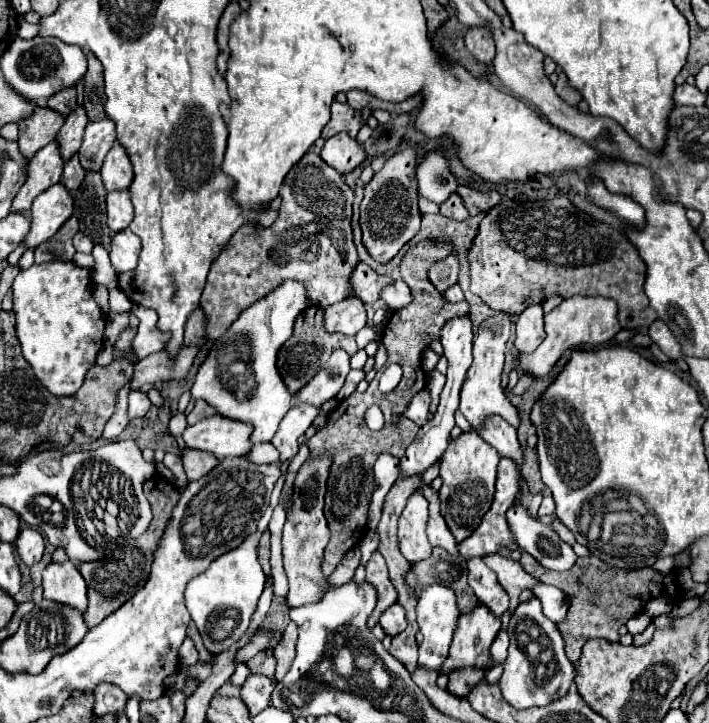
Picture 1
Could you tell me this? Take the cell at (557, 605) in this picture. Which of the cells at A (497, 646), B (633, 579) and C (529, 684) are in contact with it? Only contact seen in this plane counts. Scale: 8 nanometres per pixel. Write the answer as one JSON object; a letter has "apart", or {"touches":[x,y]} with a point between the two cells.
{"A":"apart","B":{"touches":[565,595]},"C":{"touches":[544,611]}}

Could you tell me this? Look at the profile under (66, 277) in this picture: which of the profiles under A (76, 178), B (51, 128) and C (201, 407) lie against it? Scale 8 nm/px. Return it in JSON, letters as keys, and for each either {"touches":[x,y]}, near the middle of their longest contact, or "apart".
{"A":"apart","B":"apart","C":"apart"}

